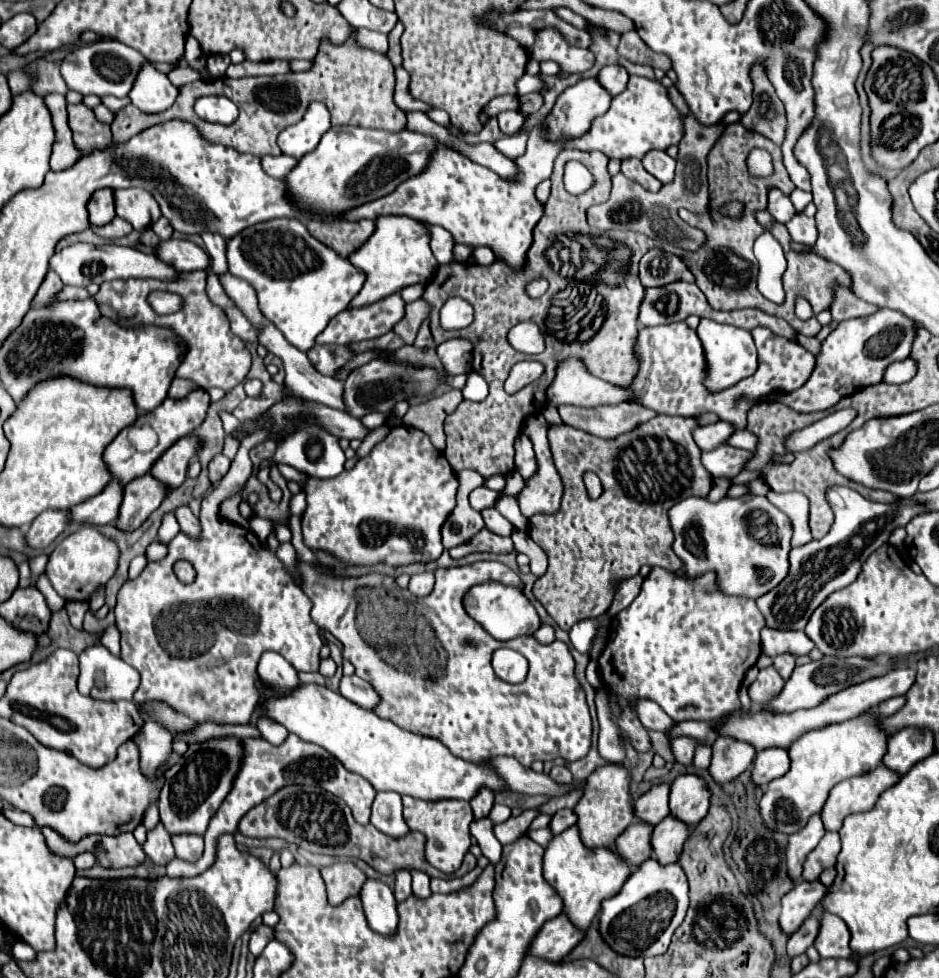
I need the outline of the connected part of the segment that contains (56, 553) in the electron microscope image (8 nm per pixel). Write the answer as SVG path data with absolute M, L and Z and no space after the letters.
M86 525L68 535L62 543L58 543L58 547L48 557L44 573L60 597L64 597L66 601L86 601L98 585L106 585L106 581L114 575L116 561L118 561L116 543L106 539L92 525L90 527Z

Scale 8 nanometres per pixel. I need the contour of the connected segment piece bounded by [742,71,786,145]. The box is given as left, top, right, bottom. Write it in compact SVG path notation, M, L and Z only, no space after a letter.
M752 71L754 81L754 103L742 119L748 119L748 129L758 131L782 145L786 137L786 111L782 101L776 97L772 85L760 71Z

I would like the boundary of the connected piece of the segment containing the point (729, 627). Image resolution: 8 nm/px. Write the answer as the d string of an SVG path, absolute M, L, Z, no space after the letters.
M654 567L644 579L640 595L626 609L612 617L608 643L598 657L604 683L618 695L620 705L624 707L624 713L618 717L618 725L630 735L632 745L638 751L650 749L644 727L632 711L632 703L638 697L656 701L672 719L718 719L734 709L742 709L742 703L738 701L738 689L746 667L752 667L760 657L762 627L764 617L754 599L720 593L714 585L714 573L706 573L690 581L666 569Z

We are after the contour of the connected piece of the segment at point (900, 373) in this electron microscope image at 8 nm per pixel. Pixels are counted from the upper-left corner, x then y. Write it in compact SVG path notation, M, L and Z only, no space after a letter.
M904 359L904 361L896 361L896 363L888 365L886 371L884 371L882 381L884 381L884 383L892 383L892 385L896 385L896 383L906 383L906 381L910 381L910 379L914 377L914 373L916 373L914 361Z

